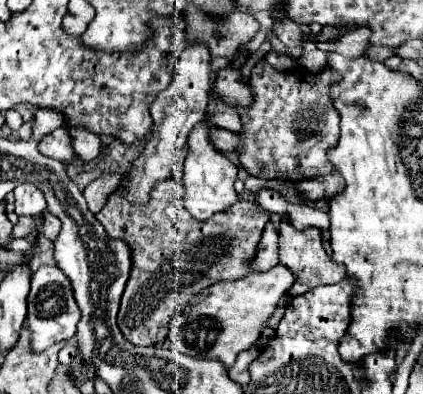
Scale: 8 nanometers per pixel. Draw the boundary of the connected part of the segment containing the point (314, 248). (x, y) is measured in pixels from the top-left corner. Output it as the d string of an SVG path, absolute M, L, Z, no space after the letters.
M287 217L281 221L281 237L279 237L279 261L289 267L295 275L295 285L289 289L291 295L303 295L307 291L311 291L313 287L319 285L331 285L331 283L339 283L347 273L345 267L339 263L333 263L331 257L327 255L327 251L323 249L323 241L321 241L321 229L317 227L307 227L307 229L297 229Z

